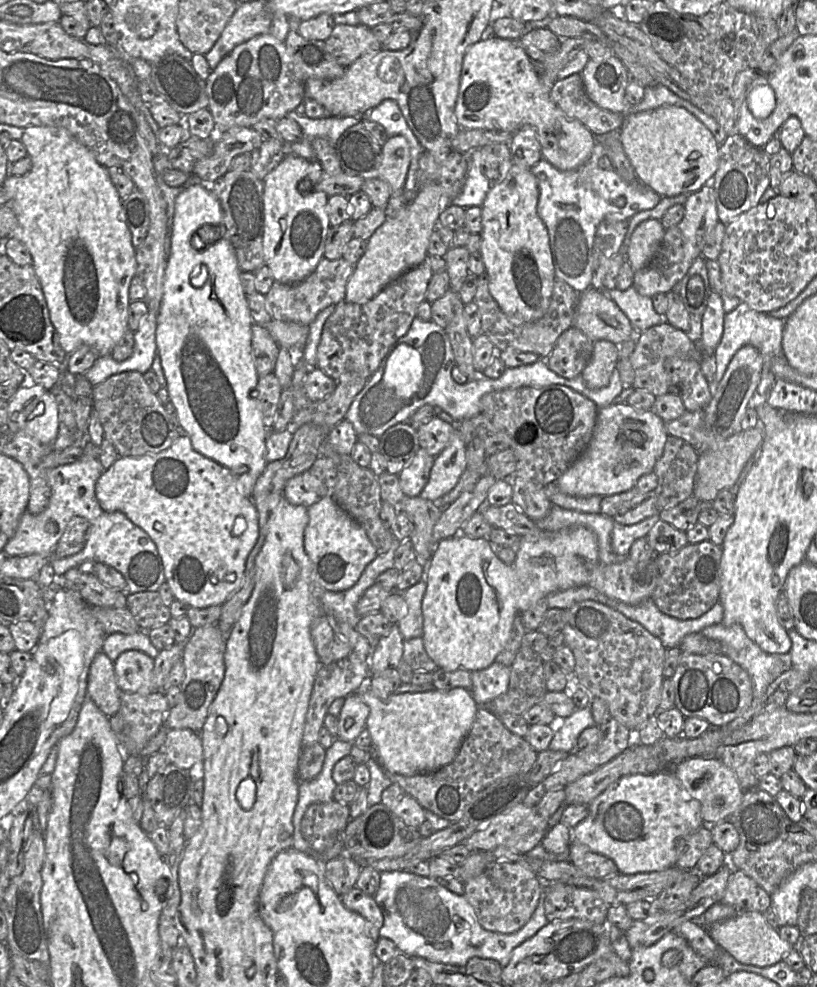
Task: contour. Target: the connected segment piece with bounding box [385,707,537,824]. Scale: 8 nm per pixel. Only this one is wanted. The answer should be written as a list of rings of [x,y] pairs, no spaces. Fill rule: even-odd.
[[[478,708],[473,725],[462,742],[455,759],[441,769],[414,776],[404,776],[385,771],[393,784],[398,784],[406,793],[419,802],[423,809],[449,822],[455,823],[464,815],[475,797],[492,783],[515,775],[525,775],[532,768],[537,758],[537,752],[530,746],[525,737],[520,737],[509,731],[501,720],[485,708]]]

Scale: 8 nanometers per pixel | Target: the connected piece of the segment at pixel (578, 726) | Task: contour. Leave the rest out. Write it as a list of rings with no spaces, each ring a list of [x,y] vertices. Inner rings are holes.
[[[590,708],[576,709],[554,733],[548,749],[568,753],[577,750],[577,741],[581,732],[594,725]]]

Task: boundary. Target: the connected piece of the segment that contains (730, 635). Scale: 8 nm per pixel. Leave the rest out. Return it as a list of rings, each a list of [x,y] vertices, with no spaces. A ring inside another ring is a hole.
[[[722,623],[713,624],[705,627],[701,633],[709,639],[718,641],[722,646],[722,654],[747,671],[752,680],[754,698],[761,697],[769,684],[792,667],[789,654],[781,655],[764,652],[747,636],[740,624],[731,626]]]

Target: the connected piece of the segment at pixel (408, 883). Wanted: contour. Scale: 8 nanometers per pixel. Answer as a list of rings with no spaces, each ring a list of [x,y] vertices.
[[[406,871],[382,872],[379,888],[374,895],[374,899],[384,915],[380,937],[392,940],[398,952],[408,957],[422,957],[431,962],[458,967],[465,967],[468,960],[472,958],[495,960],[502,967],[506,966],[512,951],[549,923],[545,916],[545,897],[545,889],[542,885],[538,904],[528,922],[514,933],[502,934],[485,930],[478,922],[473,907],[464,895],[451,892],[430,877],[423,877]]]

